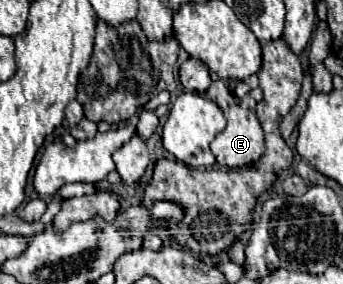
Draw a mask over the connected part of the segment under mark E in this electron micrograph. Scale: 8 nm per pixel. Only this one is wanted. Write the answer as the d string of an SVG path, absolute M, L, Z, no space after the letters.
M230 105L224 111L224 117L226 117L228 125L220 135L216 135L216 139L210 145L212 153L216 155L218 165L234 169L234 167L248 167L252 163L256 163L264 153L264 135L262 135L258 117L250 109L244 109L240 105Z

